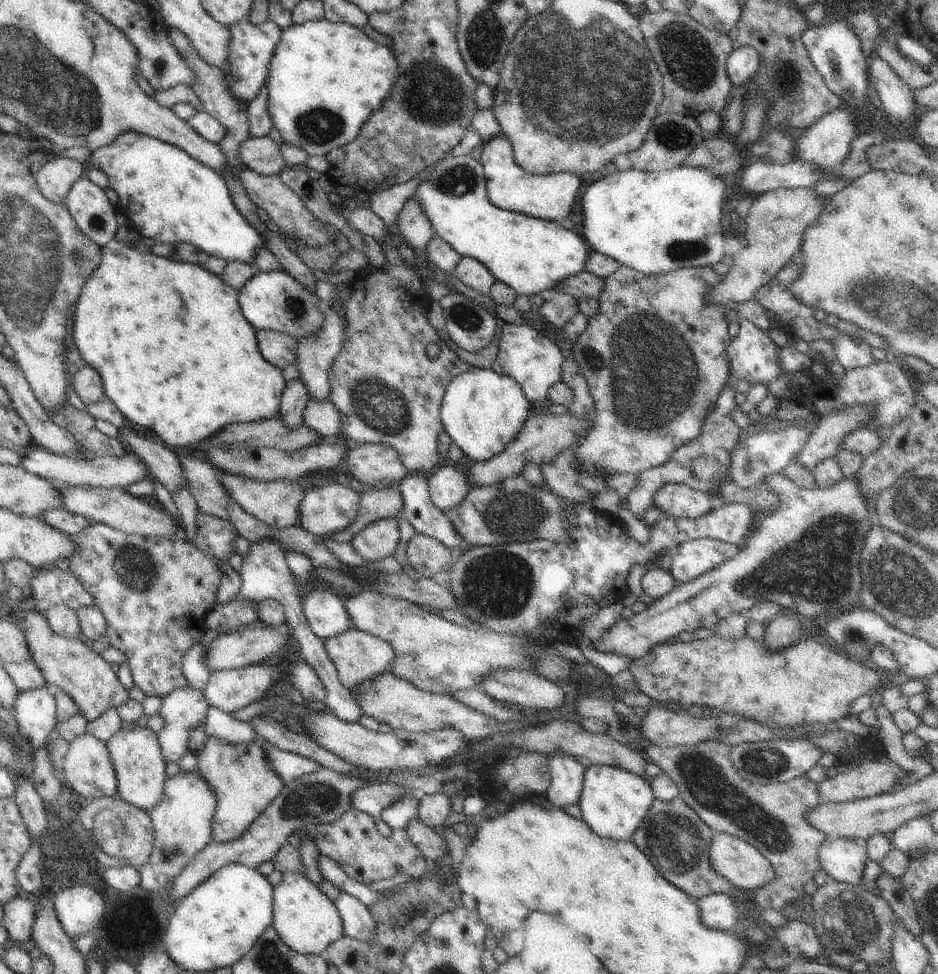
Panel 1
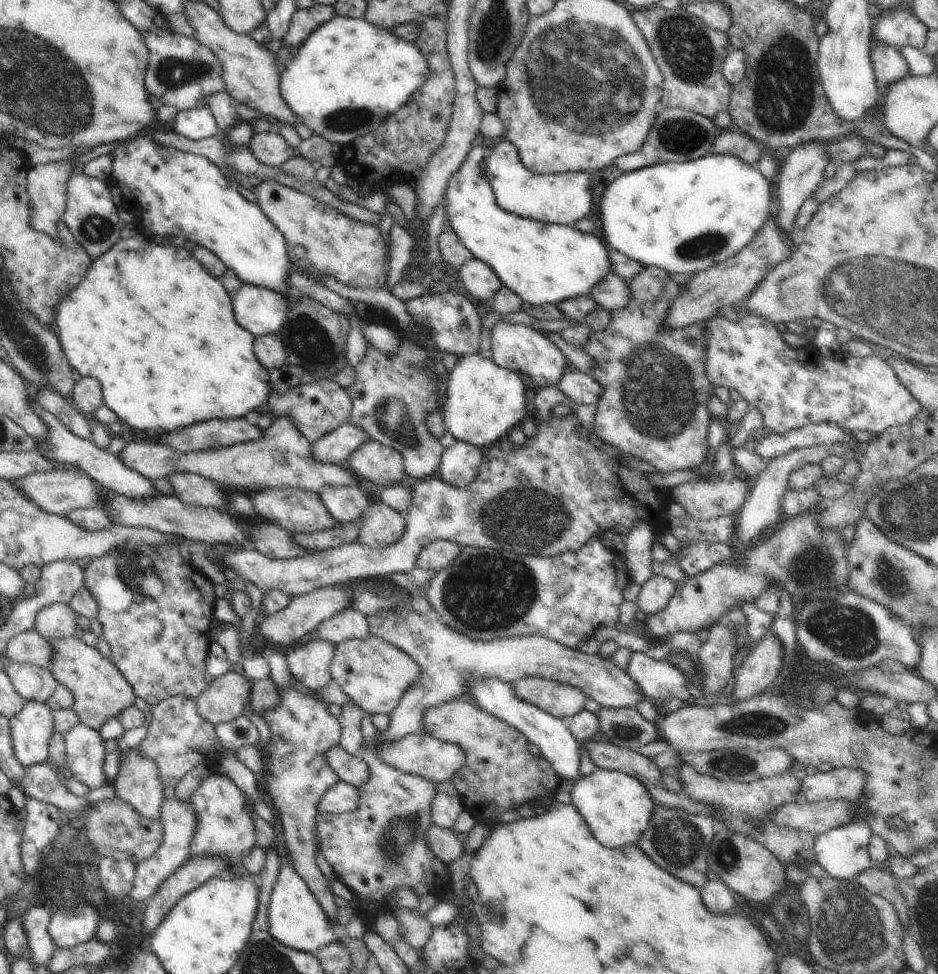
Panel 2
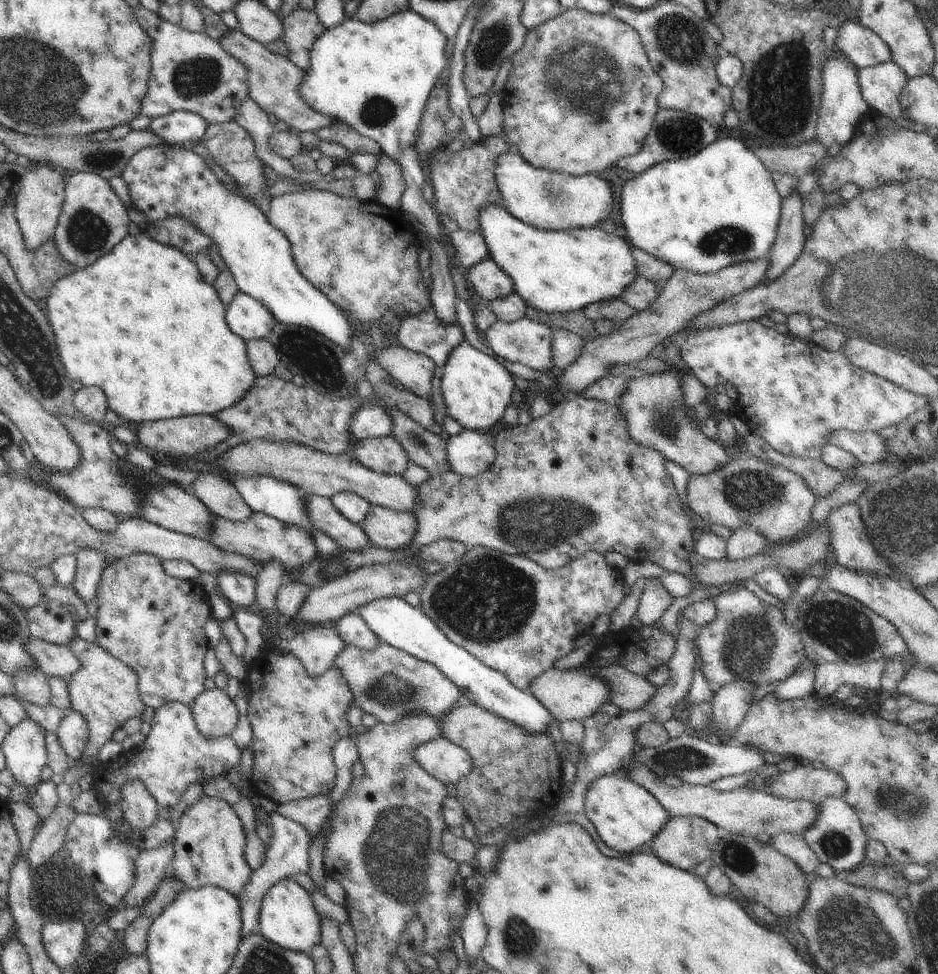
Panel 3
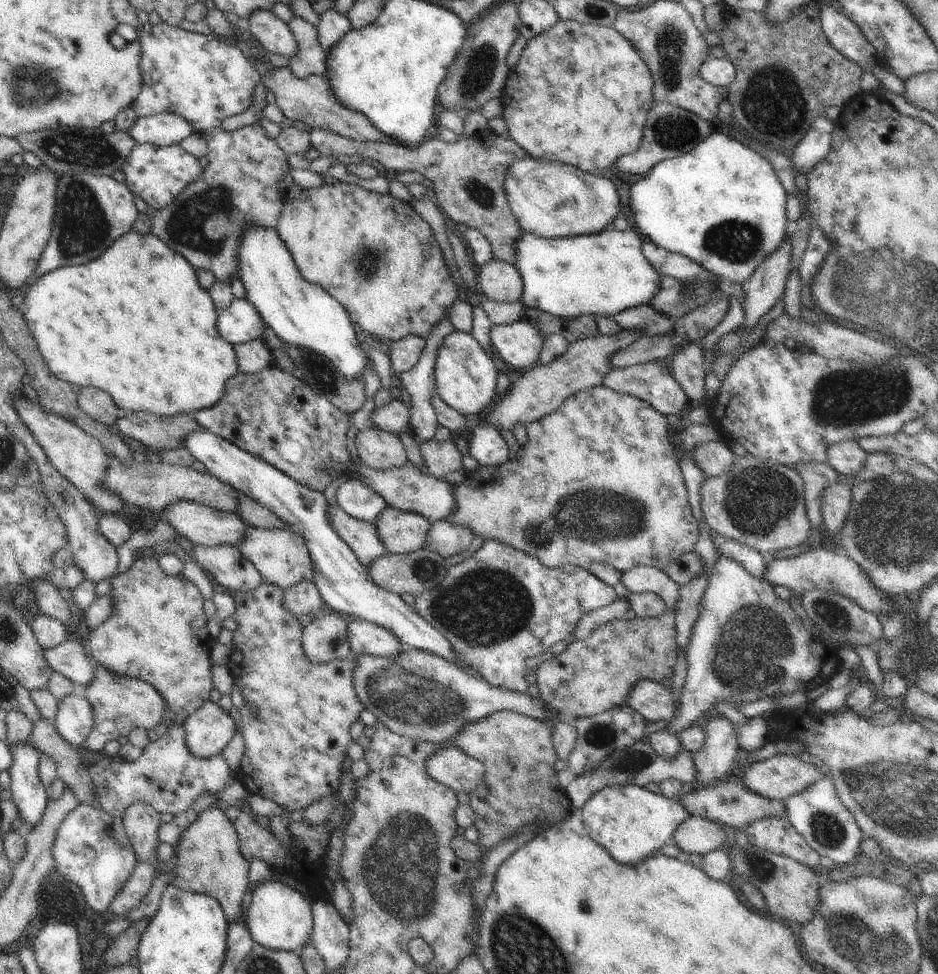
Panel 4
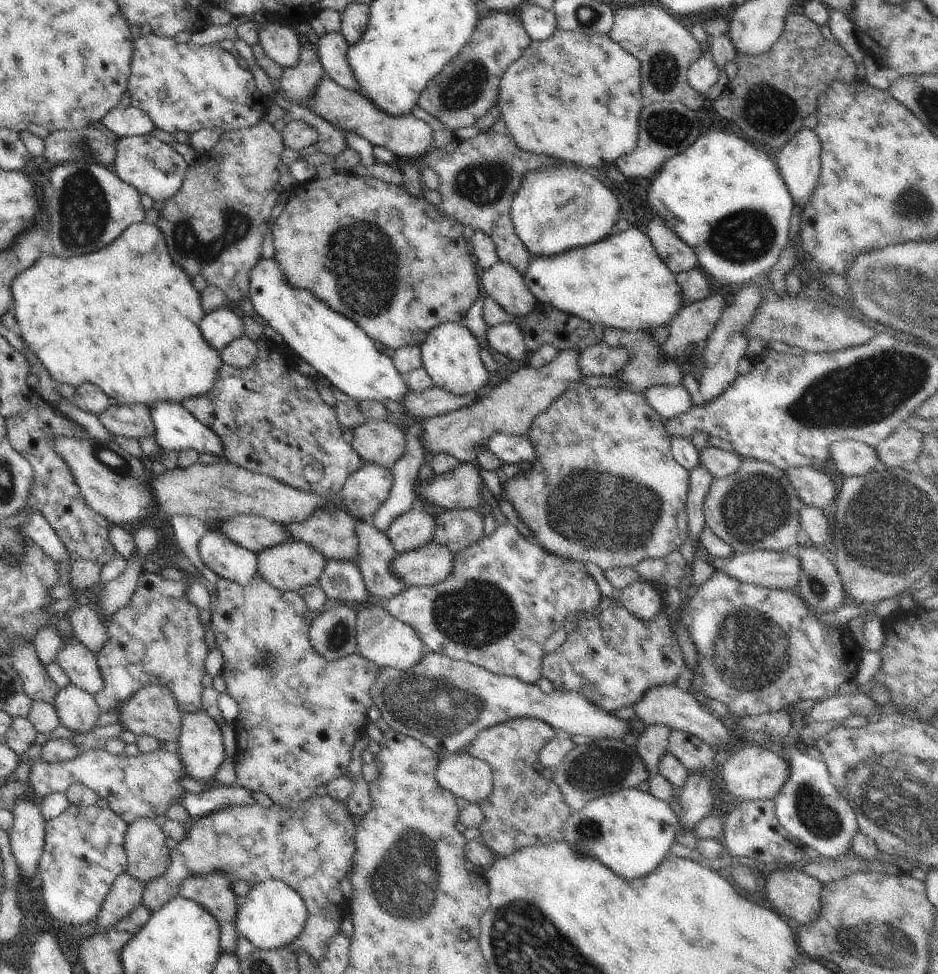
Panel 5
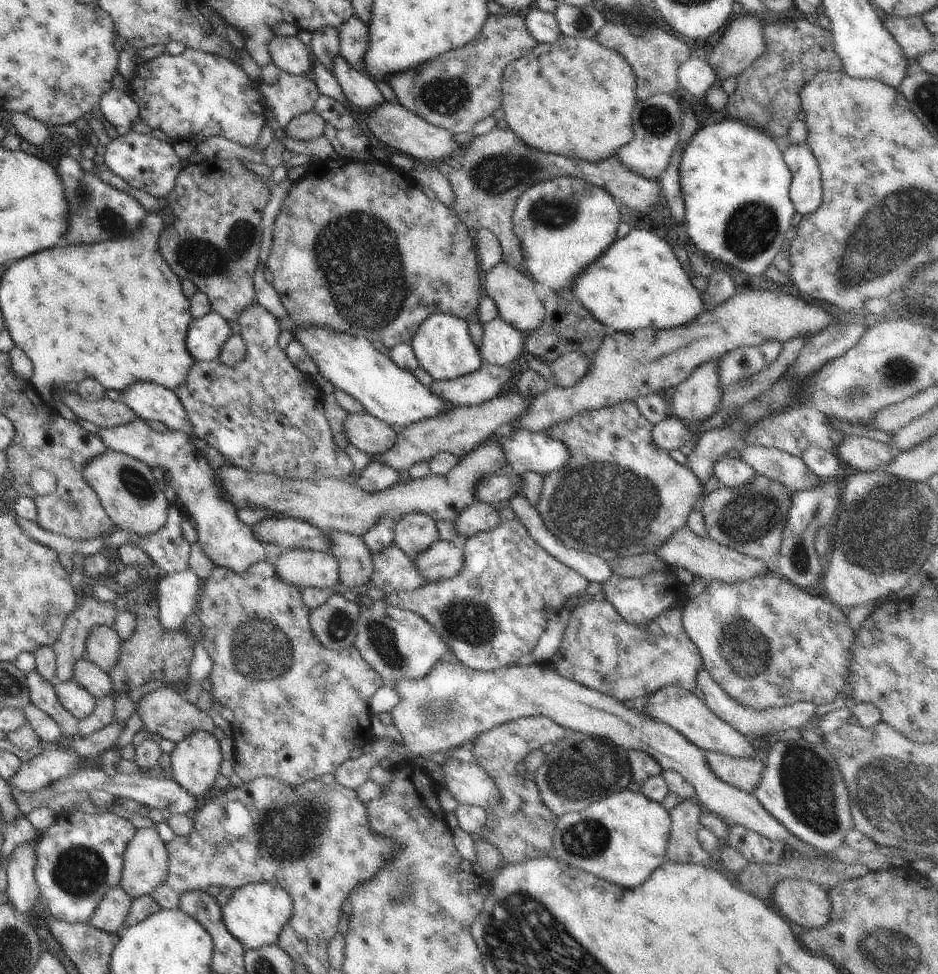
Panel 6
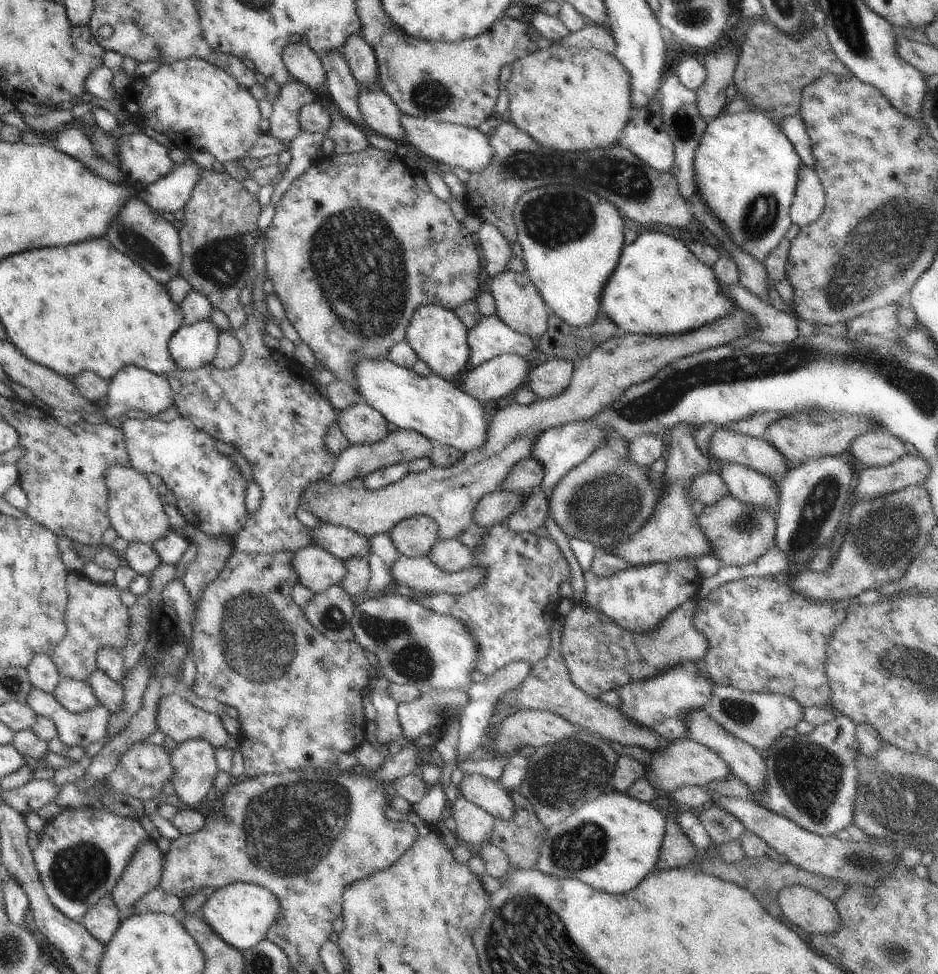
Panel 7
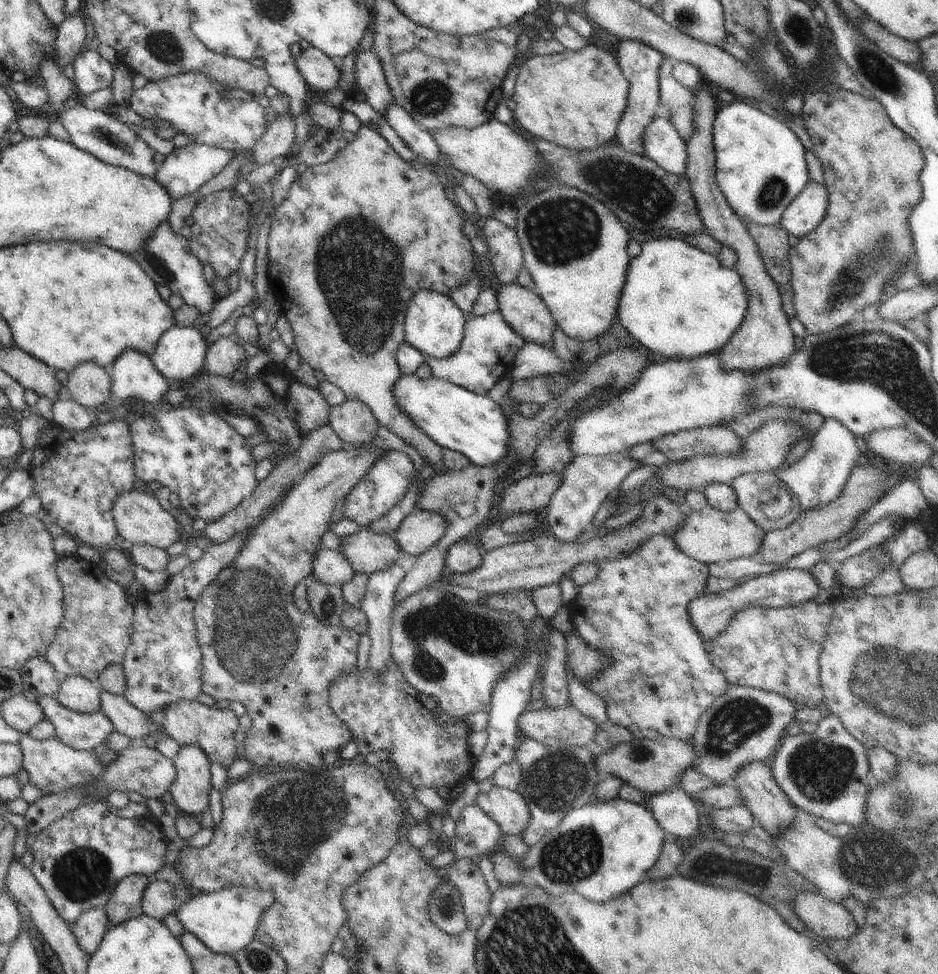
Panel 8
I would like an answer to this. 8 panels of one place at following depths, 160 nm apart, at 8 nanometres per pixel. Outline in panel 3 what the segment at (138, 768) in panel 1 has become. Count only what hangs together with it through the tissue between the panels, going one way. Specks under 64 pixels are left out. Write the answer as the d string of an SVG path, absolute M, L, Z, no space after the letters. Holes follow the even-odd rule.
M143 780L128 781L120 790L119 805L123 818L135 831L145 831L158 819L158 801L150 794Z

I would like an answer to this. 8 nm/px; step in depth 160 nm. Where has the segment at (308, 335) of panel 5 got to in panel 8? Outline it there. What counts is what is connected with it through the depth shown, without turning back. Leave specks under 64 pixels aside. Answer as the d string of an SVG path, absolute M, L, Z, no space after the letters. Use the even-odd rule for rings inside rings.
M401 374L393 388L396 404L419 429L436 444L461 452L469 462L494 466L509 456L509 424L498 402L488 395L477 395L446 379L419 379L414 374Z

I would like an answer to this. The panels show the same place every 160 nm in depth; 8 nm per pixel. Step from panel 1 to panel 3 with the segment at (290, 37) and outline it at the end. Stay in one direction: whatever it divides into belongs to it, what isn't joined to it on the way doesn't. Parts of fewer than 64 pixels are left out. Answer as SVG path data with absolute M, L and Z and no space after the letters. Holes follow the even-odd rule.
M413 9L389 16L376 24L368 24L356 18L346 17L340 24L325 31L315 40L310 51L310 66L305 72L303 81L297 91L304 102L316 112L335 117L338 121L348 124L352 130L356 130L362 136L368 136L376 140L381 146L382 152L392 159L400 162L402 176L406 181L406 188L400 199L400 216L411 214L424 228L425 233L420 233L424 238L431 258L428 272L432 277L431 300L434 303L438 318L444 324L452 324L456 319L456 306L454 299L454 281L450 274L449 258L444 253L442 224L434 207L426 202L422 195L422 183L427 179L426 167L419 160L413 144L417 142L418 127L422 113L425 111L427 100L434 85L440 80L440 74L446 66L446 59L450 54L451 46L447 42L444 33L432 21L426 20Z

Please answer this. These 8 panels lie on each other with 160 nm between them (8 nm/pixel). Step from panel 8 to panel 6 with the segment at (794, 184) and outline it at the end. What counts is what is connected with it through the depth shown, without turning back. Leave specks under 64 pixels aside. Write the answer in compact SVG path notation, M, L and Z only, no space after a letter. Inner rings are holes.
M728 117L722 122L713 123L698 129L685 146L679 166L679 185L681 186L681 193L685 202L683 224L686 226L686 232L692 239L695 249L698 250L698 252L704 253L710 262L718 259L724 264L728 264L728 266L732 266L732 268L736 268L736 270L748 274L748 276L762 276L764 272L766 272L766 268L773 263L778 252L782 251L782 244L786 242L786 232L788 232L788 228L790 228L790 222L792 222L792 218L794 218L794 214L796 214L796 209L789 197L792 173L786 161L783 159L781 152L780 144L766 133L750 128L748 125L740 121L731 120L731 118Z

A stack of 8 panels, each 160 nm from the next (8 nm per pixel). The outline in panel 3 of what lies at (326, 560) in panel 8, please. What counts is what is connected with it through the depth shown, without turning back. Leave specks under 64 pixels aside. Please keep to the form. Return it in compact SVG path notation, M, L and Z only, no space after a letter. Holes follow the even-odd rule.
M254 511L243 521L214 517L213 531L211 535L207 536L207 541L226 552L256 559L263 566L266 566L272 559L278 559L283 562L284 572L305 567L314 557L318 556L317 551L319 550L310 531L283 523L269 514Z

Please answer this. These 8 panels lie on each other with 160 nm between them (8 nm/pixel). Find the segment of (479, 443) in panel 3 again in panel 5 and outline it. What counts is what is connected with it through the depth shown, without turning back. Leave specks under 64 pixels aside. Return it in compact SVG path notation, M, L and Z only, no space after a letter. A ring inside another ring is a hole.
M496 433L486 441L485 446L506 464L520 464L524 461L534 464L535 462L533 444L527 436Z

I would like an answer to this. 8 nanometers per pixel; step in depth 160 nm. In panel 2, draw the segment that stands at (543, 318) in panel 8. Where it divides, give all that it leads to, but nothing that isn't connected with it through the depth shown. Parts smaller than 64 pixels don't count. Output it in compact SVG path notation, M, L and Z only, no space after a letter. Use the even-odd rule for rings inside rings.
M475 256L467 260L458 272L466 290L481 302L492 300L503 287L502 281L494 274L492 268Z

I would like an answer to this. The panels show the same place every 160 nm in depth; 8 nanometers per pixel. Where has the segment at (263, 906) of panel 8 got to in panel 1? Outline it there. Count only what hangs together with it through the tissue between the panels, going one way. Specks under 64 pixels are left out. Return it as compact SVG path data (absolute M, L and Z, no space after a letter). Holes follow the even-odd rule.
M284 873L282 880L275 884L273 887L273 921L271 924L278 933L280 939L284 944L287 944L292 950L302 953L303 955L324 955L325 950L332 944L335 940L342 938L343 932L343 920L336 908L336 905L319 889L317 884L314 884L308 877L300 873Z

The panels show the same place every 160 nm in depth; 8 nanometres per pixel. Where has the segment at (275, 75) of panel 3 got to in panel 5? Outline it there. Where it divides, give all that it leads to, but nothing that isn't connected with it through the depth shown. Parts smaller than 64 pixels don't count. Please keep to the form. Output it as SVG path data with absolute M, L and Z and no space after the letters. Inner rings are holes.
M324 75L318 83L317 89L305 104L316 116L322 117L344 133L354 133L373 144L382 146L400 159L402 162L416 162L434 147L433 128L412 113L401 117L391 117L382 112L358 91L344 88L336 84L328 75Z

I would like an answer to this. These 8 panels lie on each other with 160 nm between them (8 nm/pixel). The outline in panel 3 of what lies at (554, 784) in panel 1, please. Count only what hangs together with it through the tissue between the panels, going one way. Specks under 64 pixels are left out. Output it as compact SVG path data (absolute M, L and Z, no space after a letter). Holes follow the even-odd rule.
M382 597L365 604L354 613L364 619L380 642L434 664L458 687L465 701L517 724L529 735L550 734L548 726L558 722L529 690L519 689L503 672L486 666L465 648L454 644L421 608L412 607L404 597Z

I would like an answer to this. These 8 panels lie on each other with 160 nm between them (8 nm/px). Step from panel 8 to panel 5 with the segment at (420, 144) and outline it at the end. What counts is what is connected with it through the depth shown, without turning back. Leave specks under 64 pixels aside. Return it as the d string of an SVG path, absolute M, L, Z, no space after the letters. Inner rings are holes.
M334 31L319 38L317 53L326 75L336 84L359 92L357 80L346 60L348 47L349 44L341 31Z

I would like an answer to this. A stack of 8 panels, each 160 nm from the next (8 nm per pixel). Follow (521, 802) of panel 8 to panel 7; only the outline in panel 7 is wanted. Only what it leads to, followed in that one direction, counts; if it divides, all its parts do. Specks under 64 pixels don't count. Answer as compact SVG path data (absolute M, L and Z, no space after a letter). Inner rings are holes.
M465 774L459 788L463 798L482 808L492 817L502 818L502 820L514 818L516 804L499 781L491 780L480 774Z

